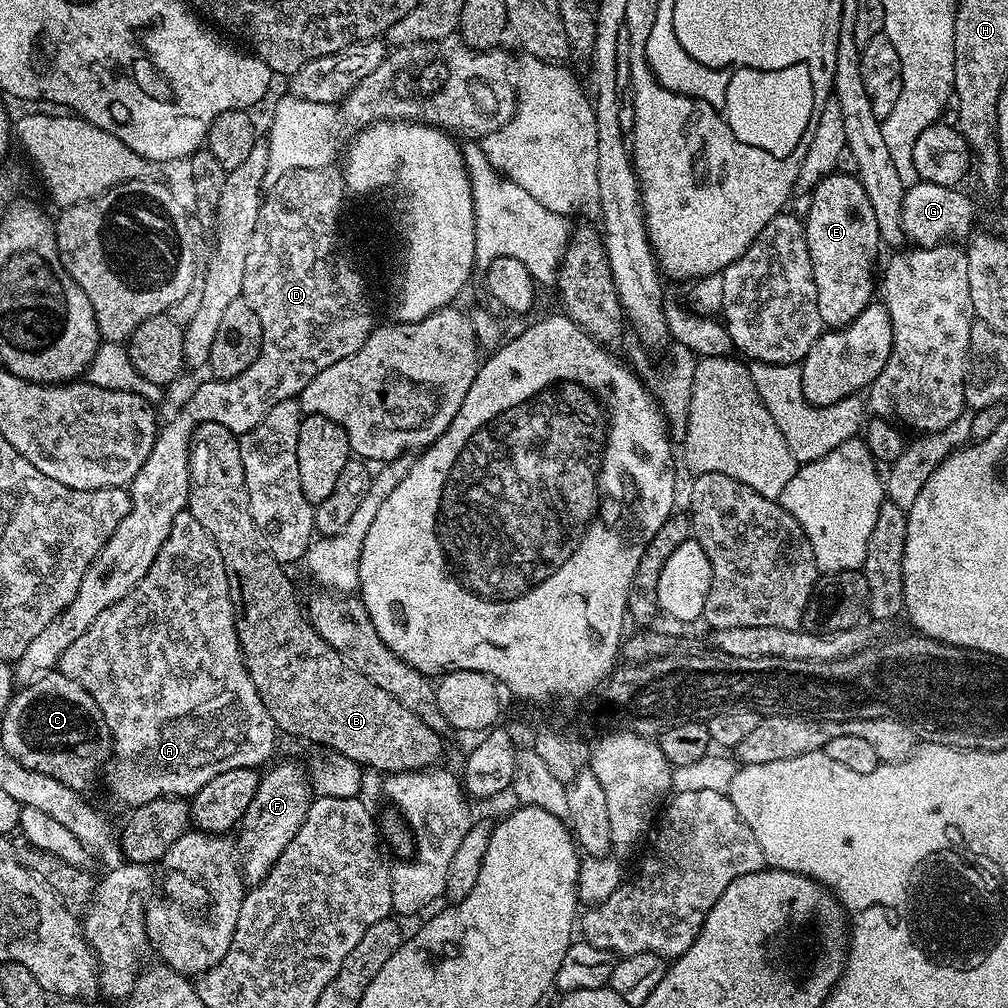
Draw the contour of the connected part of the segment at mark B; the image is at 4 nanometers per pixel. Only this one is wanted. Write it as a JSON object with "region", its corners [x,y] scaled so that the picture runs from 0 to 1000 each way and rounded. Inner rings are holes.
{"region":[[[216,417],[195,421],[190,432],[190,441],[187,447],[187,503],[185,507],[192,514],[196,514],[196,518],[200,518],[200,522],[204,522],[208,534],[212,534],[212,542],[216,542],[216,550],[220,550],[220,558],[224,562],[224,573],[228,581],[228,593],[234,610],[234,628],[238,634],[238,647],[242,650],[242,660],[248,669],[248,677],[252,677],[264,704],[268,704],[268,712],[272,712],[275,723],[281,729],[283,726],[286,730],[299,730],[300,733],[307,734],[310,738],[318,738],[318,743],[335,746],[343,752],[347,752],[352,758],[358,759],[362,763],[370,762],[373,766],[379,766],[378,768],[415,765],[419,762],[430,761],[436,755],[433,753],[437,750],[438,727],[423,720],[423,716],[419,716],[419,712],[415,712],[415,708],[407,708],[407,704],[403,704],[403,700],[399,700],[399,696],[395,696],[395,692],[391,692],[391,688],[383,688],[383,685],[379,685],[379,681],[371,681],[371,677],[367,677],[367,673],[363,673],[363,669],[351,665],[351,661],[347,661],[343,657],[343,653],[339,653],[339,649],[335,649],[335,645],[331,645],[331,641],[327,641],[313,628],[303,604],[301,602],[298,604],[298,599],[294,596],[294,583],[290,580],[289,573],[282,568],[285,567],[283,561],[277,560],[272,554],[272,550],[268,550],[268,546],[264,546],[264,538],[252,518],[252,510],[248,510],[248,490],[244,486],[244,470],[240,466],[238,438],[235,430],[233,428],[230,430],[226,425],[229,424],[225,420]]]}

